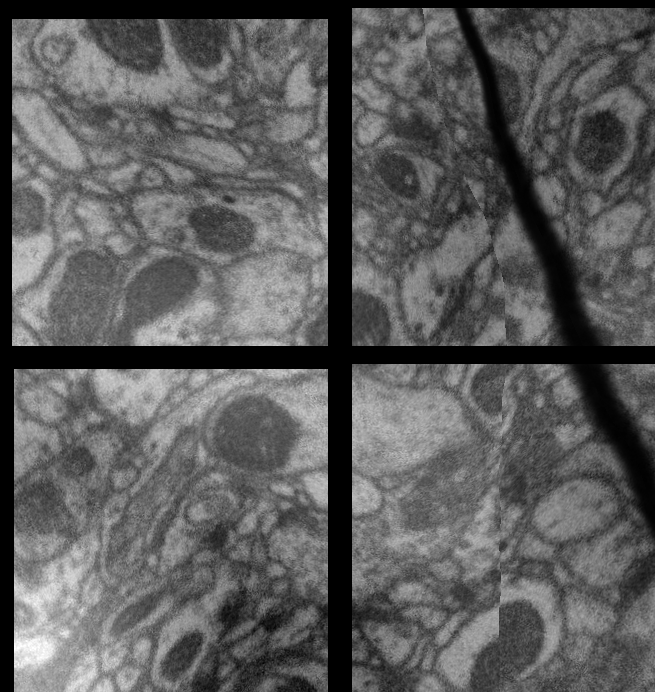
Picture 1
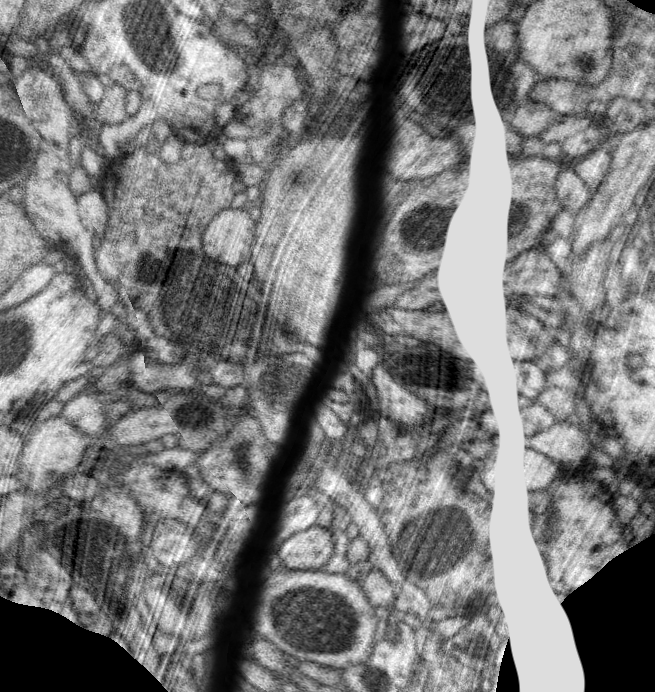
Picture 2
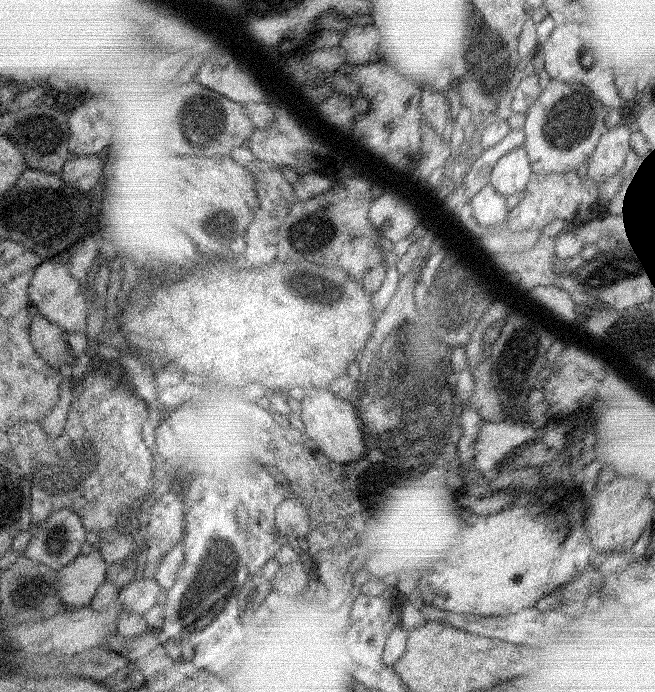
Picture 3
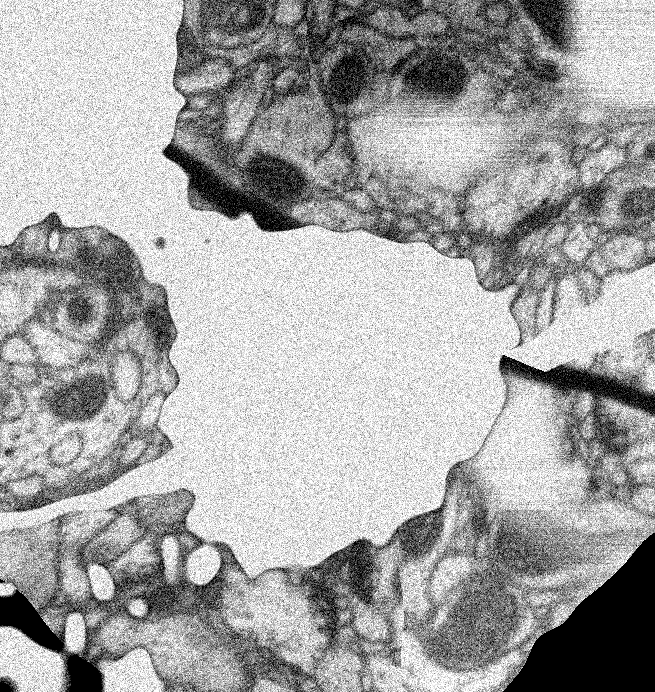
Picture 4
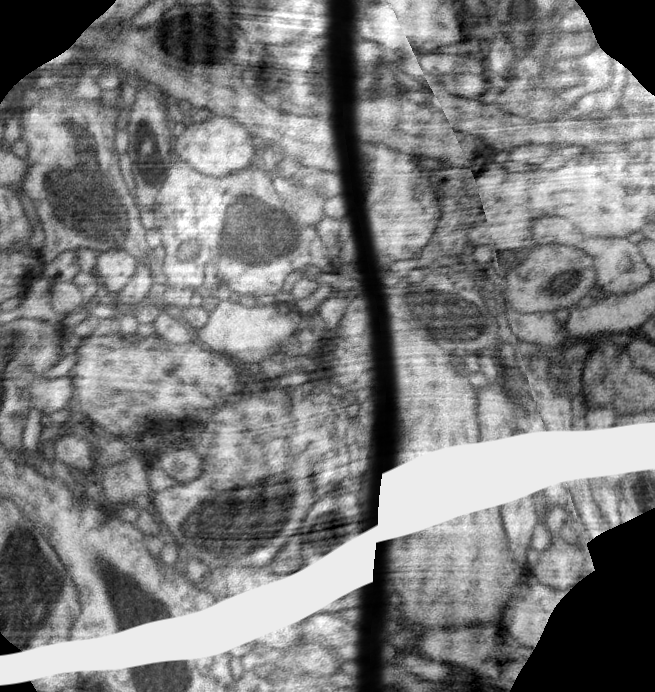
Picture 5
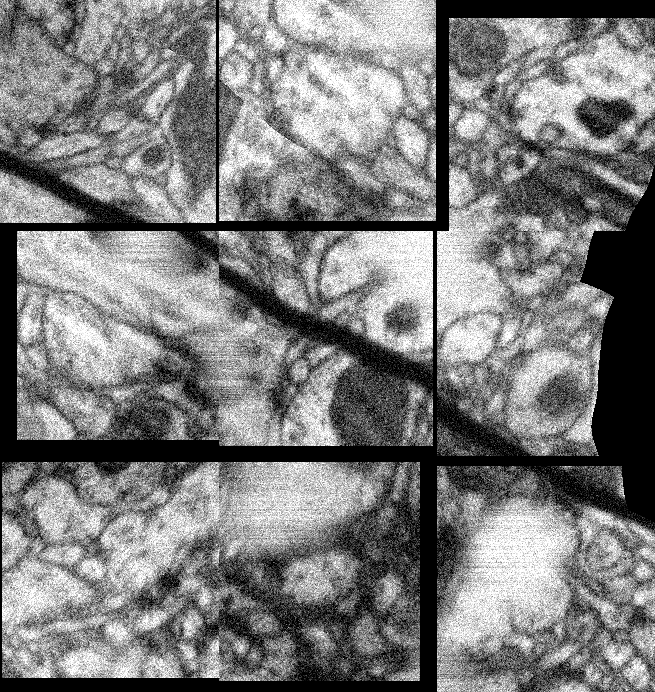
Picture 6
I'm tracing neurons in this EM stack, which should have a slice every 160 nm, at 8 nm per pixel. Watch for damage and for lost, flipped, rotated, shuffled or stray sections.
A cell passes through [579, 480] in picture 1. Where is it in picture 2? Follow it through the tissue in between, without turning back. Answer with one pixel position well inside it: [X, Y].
[55, 447]

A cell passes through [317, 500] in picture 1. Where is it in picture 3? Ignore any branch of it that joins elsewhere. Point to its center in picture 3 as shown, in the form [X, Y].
[335, 427]

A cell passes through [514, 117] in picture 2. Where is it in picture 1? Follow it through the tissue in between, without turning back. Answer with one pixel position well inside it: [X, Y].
[92, 209]

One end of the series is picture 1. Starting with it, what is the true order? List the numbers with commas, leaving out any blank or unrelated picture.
1, 2, 3, 4, 5, 6

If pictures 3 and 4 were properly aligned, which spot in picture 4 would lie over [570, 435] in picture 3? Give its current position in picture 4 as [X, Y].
[360, 580]

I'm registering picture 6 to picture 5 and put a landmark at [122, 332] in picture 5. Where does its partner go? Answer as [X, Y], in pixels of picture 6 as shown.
[388, 128]

